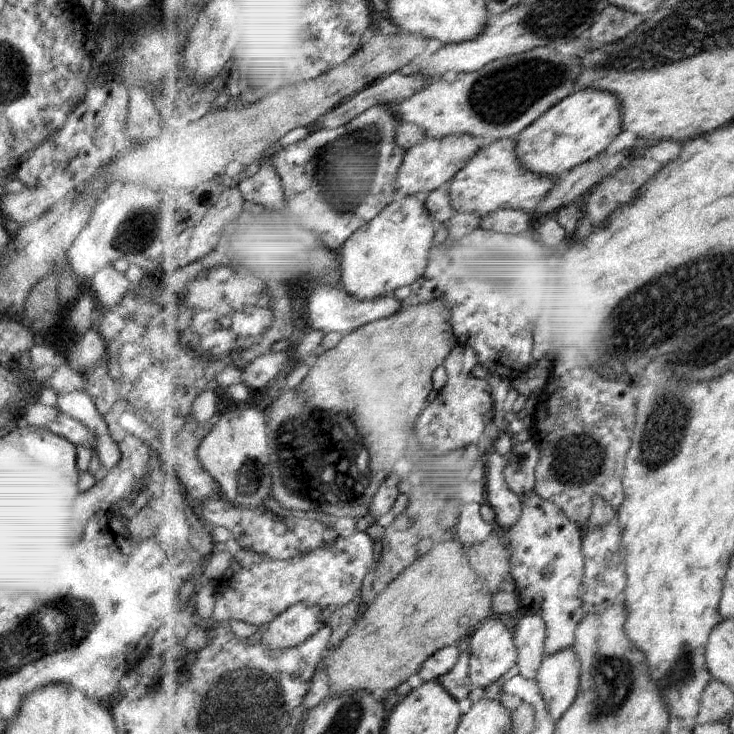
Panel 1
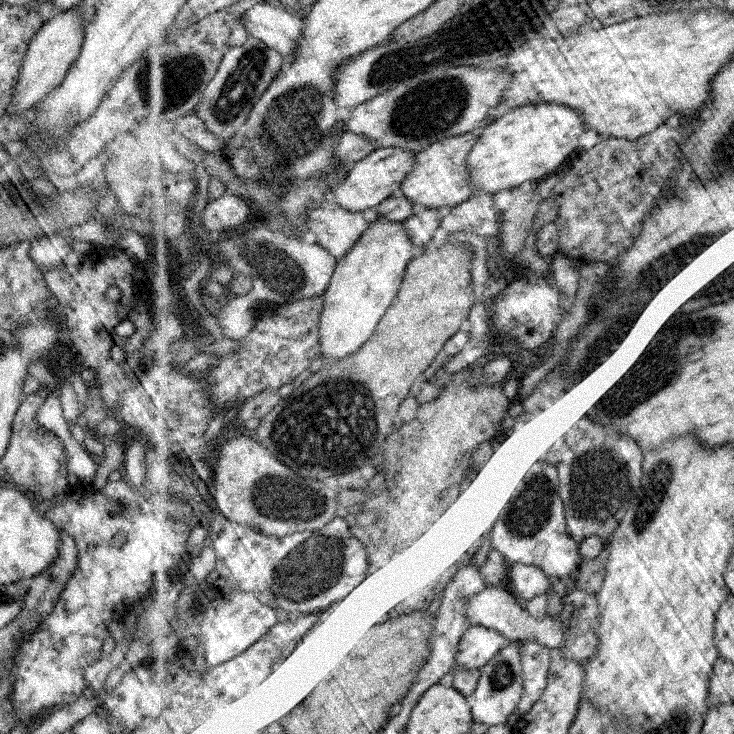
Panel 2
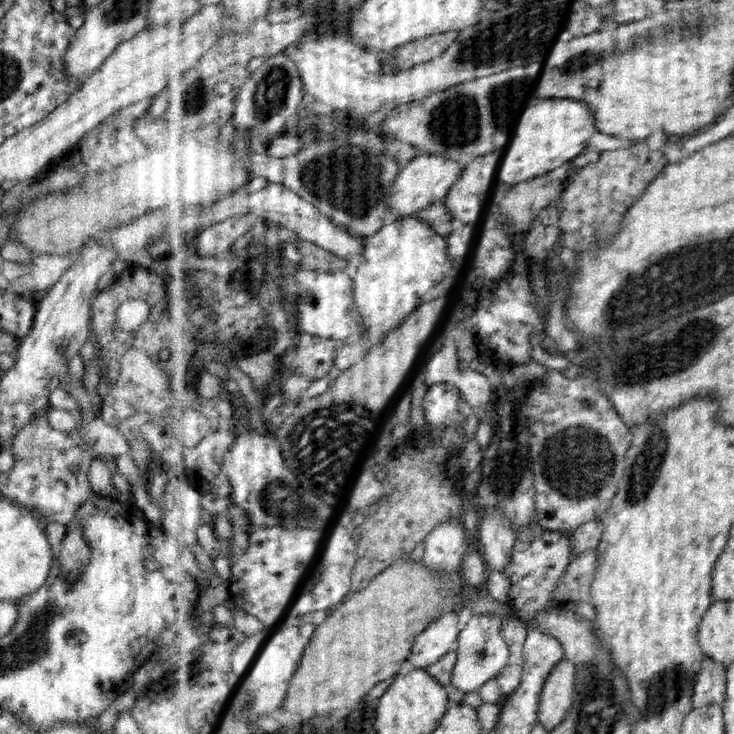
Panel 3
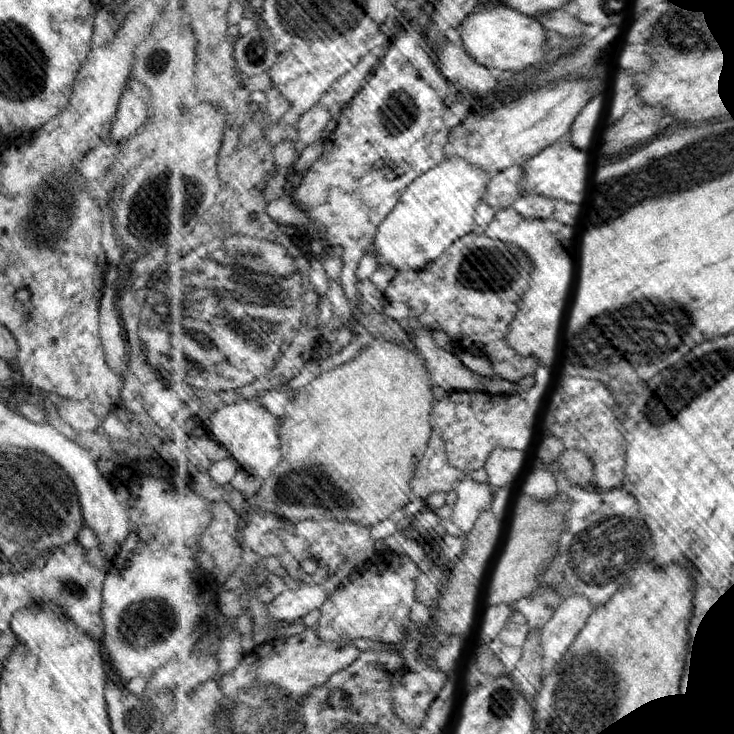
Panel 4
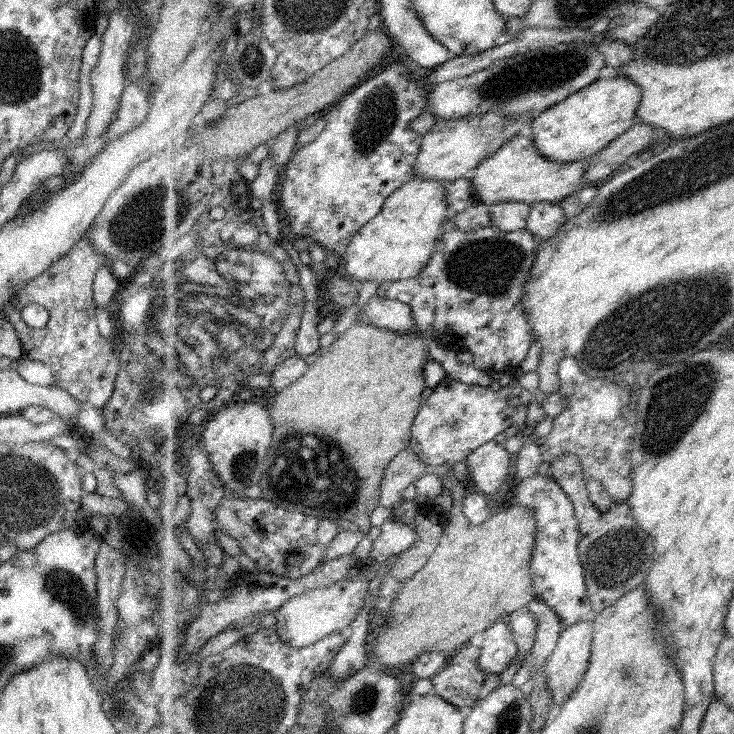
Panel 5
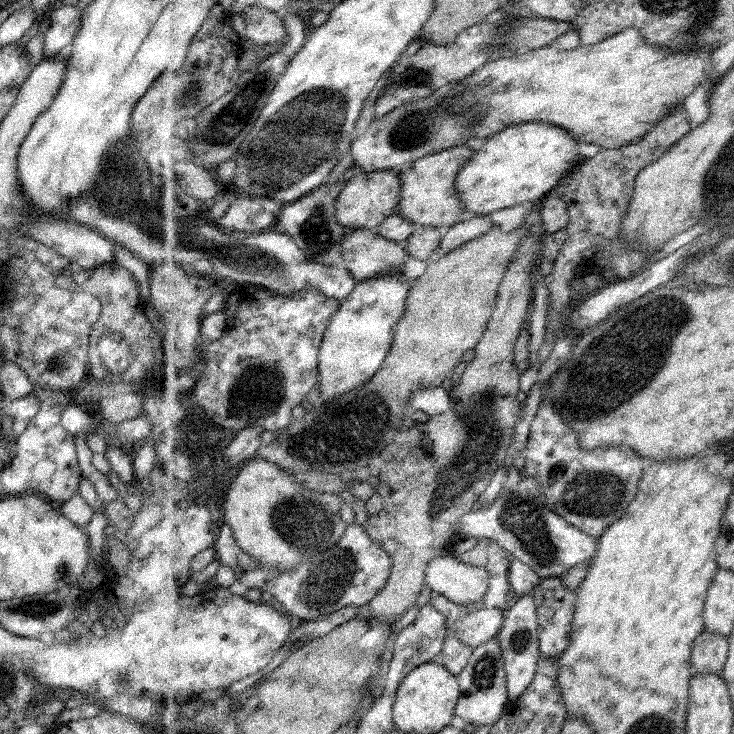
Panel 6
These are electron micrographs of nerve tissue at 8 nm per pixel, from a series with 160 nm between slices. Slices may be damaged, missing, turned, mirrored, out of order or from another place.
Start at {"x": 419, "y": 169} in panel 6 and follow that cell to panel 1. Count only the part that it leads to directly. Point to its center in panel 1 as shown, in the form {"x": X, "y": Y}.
{"x": 497, "y": 179}

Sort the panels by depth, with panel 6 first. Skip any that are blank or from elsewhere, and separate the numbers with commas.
6, 2, 3, 1, 5, 4

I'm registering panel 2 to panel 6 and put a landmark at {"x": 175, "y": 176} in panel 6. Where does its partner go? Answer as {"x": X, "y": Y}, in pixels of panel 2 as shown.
{"x": 163, "y": 163}

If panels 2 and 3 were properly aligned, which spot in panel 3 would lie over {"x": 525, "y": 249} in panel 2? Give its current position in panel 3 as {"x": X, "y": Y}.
{"x": 521, "y": 255}

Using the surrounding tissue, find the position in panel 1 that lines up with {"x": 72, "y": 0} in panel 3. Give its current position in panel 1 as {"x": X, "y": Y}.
{"x": 70, "y": 0}

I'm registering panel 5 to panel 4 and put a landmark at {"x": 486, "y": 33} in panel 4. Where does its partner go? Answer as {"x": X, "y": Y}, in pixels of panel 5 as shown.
{"x": 465, "y": 28}

